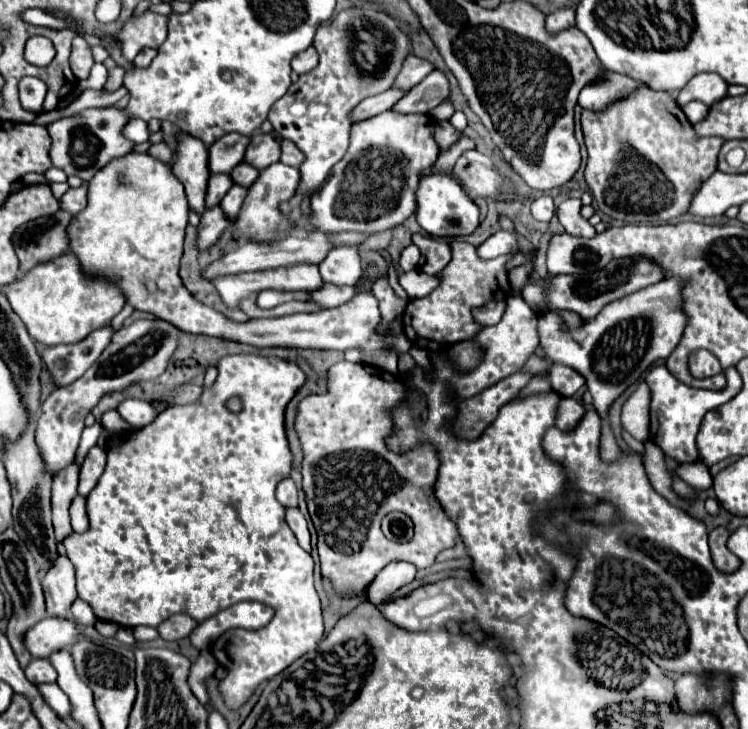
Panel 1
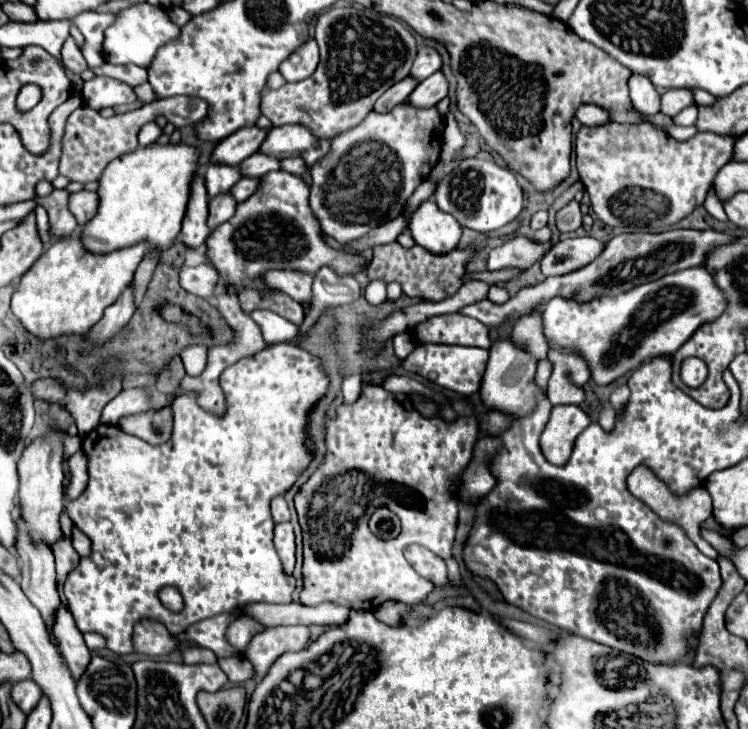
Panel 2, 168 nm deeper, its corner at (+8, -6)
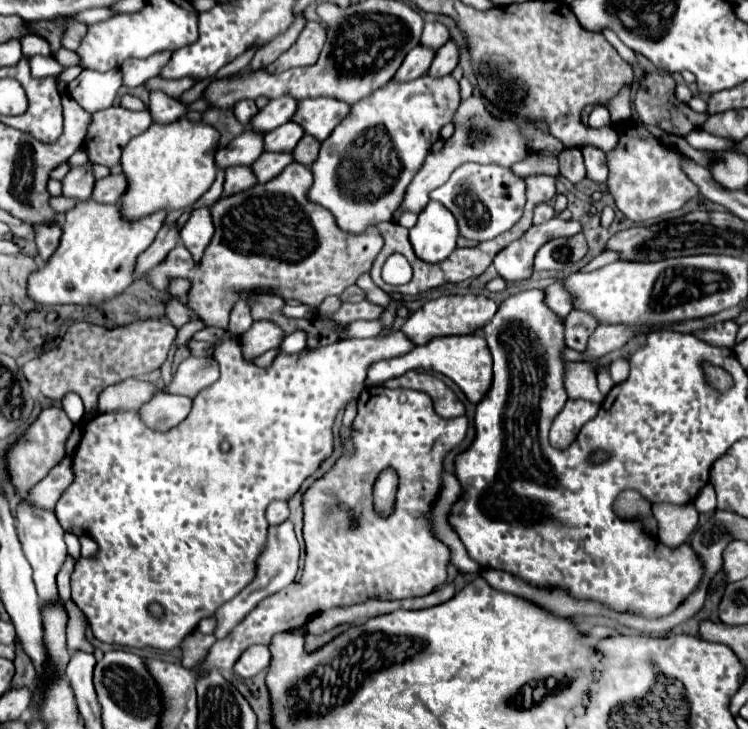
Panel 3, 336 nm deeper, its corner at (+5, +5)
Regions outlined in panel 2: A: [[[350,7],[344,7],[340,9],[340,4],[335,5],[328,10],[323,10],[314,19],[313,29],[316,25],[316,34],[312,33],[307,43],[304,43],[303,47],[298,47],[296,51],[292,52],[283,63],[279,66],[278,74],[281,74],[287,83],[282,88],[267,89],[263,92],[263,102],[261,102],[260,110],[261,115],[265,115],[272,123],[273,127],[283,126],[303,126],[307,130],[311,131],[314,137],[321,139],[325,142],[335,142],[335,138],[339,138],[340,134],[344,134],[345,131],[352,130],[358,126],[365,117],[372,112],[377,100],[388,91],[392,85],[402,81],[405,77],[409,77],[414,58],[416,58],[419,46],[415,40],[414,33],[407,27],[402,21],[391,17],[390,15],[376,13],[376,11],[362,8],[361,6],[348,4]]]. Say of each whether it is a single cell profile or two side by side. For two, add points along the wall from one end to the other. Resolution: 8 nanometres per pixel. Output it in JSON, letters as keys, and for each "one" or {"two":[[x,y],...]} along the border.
{"A":{"two":[[310,36],[318,48],[317,65],[313,73],[307,78],[287,82]]}}

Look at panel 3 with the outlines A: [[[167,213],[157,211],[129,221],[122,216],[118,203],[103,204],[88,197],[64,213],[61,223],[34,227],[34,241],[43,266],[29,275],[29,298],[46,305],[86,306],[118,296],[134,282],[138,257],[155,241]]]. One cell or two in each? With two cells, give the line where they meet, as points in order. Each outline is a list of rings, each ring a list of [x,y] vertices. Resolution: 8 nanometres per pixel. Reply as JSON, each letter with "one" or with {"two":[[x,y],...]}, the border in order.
{"A":{"two":[[61,223],[62,234],[58,245],[49,259],[43,264]]}}

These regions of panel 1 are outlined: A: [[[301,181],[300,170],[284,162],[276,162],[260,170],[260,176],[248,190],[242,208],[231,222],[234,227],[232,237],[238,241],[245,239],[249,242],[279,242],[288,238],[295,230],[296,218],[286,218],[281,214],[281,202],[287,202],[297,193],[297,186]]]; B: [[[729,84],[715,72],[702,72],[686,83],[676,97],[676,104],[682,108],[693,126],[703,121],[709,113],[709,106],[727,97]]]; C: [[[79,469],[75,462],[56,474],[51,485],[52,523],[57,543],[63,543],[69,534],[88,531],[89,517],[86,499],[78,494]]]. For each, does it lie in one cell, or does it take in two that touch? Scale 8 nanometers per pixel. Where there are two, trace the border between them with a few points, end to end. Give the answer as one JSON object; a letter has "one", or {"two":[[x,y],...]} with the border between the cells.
{"A":"one","B":{"two":[[708,106],[699,100],[691,100],[681,107]]},"C":{"two":[[79,494],[71,501],[68,509],[71,527],[75,531]]}}

